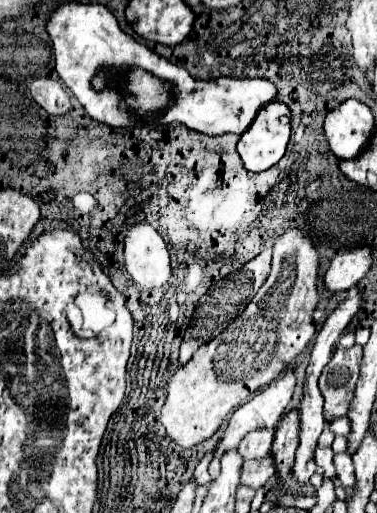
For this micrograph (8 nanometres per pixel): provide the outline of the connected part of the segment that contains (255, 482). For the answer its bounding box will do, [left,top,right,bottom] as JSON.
[241,454,275,490]

